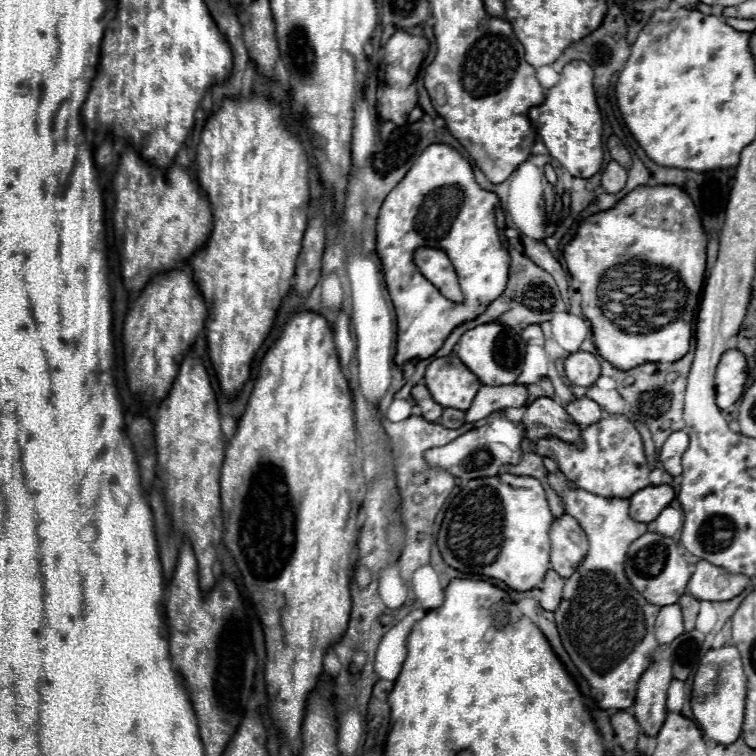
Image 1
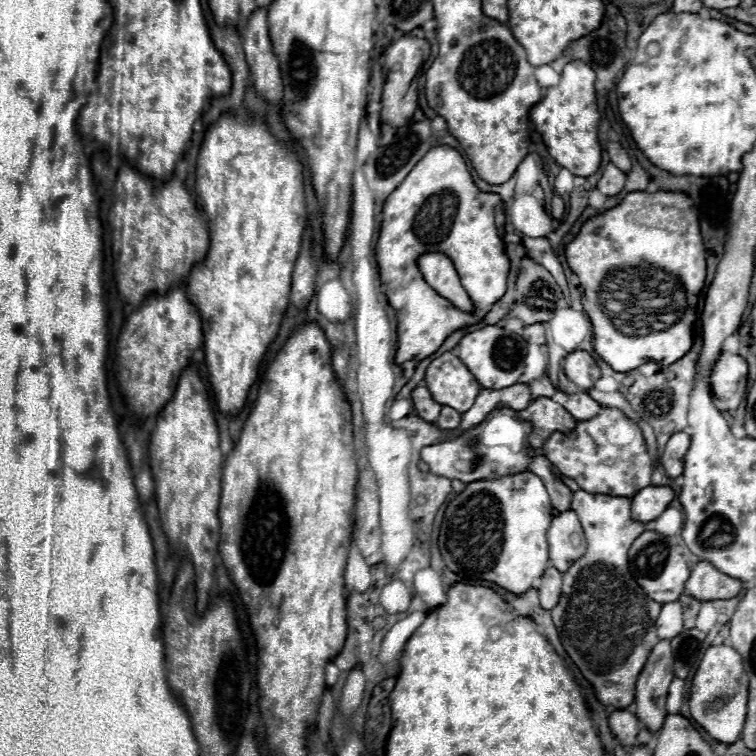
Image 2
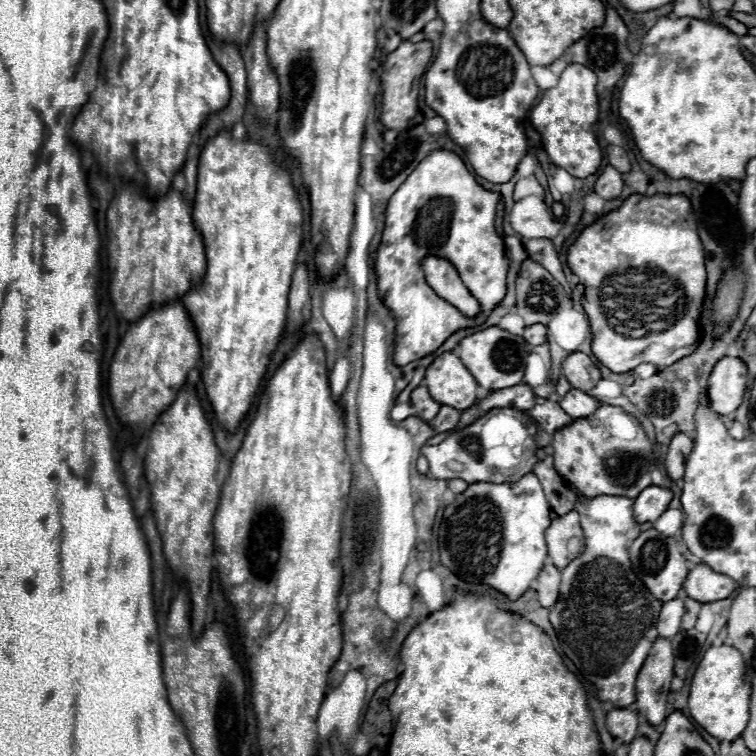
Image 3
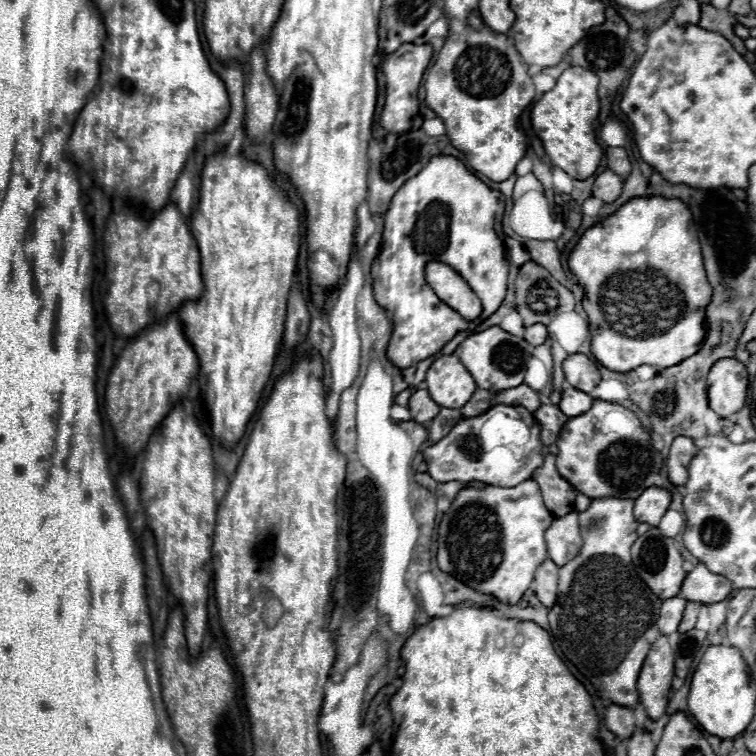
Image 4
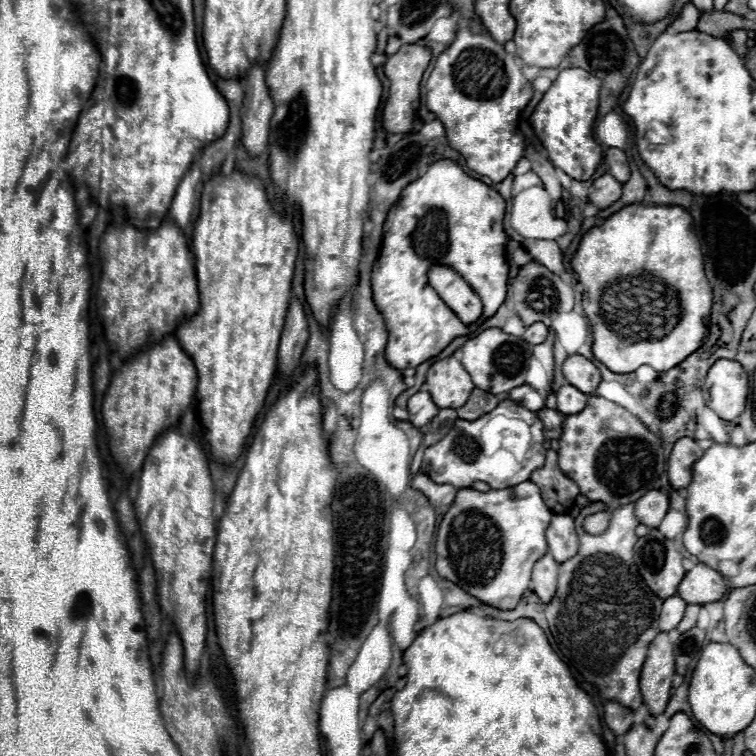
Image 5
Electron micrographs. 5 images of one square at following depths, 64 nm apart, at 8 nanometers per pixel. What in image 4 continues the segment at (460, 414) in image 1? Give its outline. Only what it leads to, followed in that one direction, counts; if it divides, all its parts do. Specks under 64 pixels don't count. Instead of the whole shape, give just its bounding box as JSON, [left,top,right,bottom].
[428,408,460,442]

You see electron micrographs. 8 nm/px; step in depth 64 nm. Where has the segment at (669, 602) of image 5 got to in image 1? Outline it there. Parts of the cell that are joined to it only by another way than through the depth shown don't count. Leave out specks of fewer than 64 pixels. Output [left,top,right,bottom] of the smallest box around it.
[656,604,684,644]

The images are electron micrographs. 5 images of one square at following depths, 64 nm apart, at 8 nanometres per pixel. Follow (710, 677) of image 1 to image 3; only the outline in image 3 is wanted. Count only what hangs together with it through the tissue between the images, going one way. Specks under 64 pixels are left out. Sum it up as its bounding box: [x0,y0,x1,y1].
[688,646,752,742]

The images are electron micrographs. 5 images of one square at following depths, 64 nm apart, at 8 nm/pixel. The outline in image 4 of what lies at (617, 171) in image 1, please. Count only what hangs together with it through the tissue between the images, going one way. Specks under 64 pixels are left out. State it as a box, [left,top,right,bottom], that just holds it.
[592,170,624,204]

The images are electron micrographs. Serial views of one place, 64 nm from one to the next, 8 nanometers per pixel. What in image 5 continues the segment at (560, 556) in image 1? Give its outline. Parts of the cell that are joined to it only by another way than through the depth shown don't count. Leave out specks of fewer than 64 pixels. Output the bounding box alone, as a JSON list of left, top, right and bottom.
[546,514,578,562]

